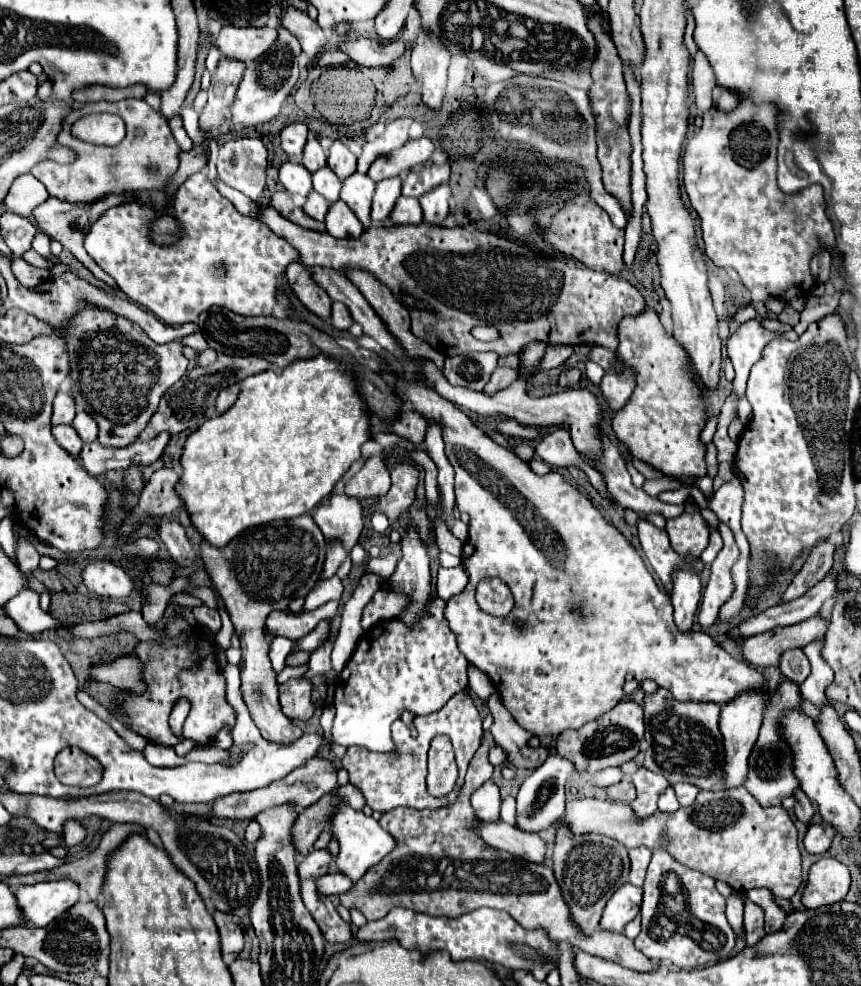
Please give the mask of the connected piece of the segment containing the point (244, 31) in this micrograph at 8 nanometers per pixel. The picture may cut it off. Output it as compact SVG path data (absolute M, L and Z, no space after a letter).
M227 25L213 39L213 45L221 51L223 57L235 57L235 61L253 61L263 55L273 41L277 39L277 31L271 27L233 27Z

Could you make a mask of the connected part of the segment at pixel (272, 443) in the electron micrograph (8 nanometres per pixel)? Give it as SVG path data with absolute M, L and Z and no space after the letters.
M327 355L295 361L285 369L267 369L247 377L241 383L239 399L233 387L223 389L215 401L215 409L221 415L207 419L183 445L183 475L175 485L175 493L185 505L197 533L217 549L223 549L227 541L233 541L251 525L255 527L275 519L293 519L309 513L333 491L337 479L351 467L351 463L361 457L361 445L371 437L369 411L355 391L353 367L341 365Z

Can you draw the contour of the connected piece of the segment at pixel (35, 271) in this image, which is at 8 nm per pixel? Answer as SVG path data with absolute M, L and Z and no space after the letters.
M15 257L13 259L13 273L15 277L27 285L27 287L35 287L37 283L45 281L45 277L49 277L49 271L47 269L39 269L39 267L33 267L29 265L27 261L23 261L21 257Z

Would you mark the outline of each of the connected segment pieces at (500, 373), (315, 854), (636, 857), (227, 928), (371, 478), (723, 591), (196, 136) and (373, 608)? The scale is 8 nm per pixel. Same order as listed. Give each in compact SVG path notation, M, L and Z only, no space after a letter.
M497 367L495 373L491 375L489 383L485 385L485 393L495 393L499 389L505 389L509 383L513 383L517 379L517 369L509 369L509 367Z
M327 849L321 851L311 851L307 857L303 857L297 865L297 875L299 879L303 877L313 877L319 879L321 875L327 873L327 863L331 861L331 855Z
M637 847L637 849L631 849L631 851L629 851L629 859L631 859L629 881L635 883L635 886L642 888L649 859L651 859L651 853L649 853L649 849L645 849L645 847Z
M213 911L213 917L215 917L215 923L219 927L223 955L227 955L227 953L241 953L241 949L243 949L243 931L241 931L239 923L235 923L223 911Z
M385 457L367 459L361 471L347 483L345 493L357 499L367 497L381 497L389 491L389 469Z
M719 523L719 533L723 537L723 549L719 551L717 559L711 565L711 579L703 591L703 601L697 617L701 627L709 627L715 623L719 609L735 591L731 567L739 561L739 547L733 539L731 529L725 523Z
M182 108L180 115L184 128L193 143L195 145L203 145L205 136L199 127L199 115L192 108Z
M379 589L375 593L375 597L363 607L361 627L365 631L369 631L377 623L387 621L387 619L393 619L401 611L401 607L407 603L403 599L405 599L403 595L391 595L391 593L387 593L387 589Z

